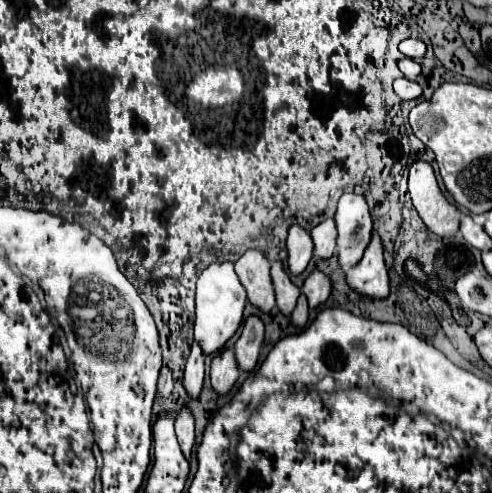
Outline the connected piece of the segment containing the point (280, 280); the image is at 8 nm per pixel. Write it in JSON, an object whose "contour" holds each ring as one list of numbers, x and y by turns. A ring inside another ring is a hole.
{"contour":[[273,262,271,264,271,282,273,282,273,290,275,290,275,298,277,298,277,308,281,310,283,316,289,316,297,304,299,298,299,288,291,282,289,274,285,272,281,262]]}

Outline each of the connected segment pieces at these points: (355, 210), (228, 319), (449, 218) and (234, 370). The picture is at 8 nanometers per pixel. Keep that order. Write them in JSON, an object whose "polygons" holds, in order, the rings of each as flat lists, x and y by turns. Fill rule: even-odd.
{"polygons":[[[343,194,335,212,337,258,341,268,353,268,371,240,371,216,363,196]],[[231,262,211,264,205,268,197,280,197,294,195,294,195,342,201,348,203,356,217,354,227,340,237,332,243,310,247,304,245,290,241,290,241,282,233,270]],[[417,160,409,168,409,196,411,202,421,216,423,224,441,238,455,236,461,222,461,212,455,204,451,204,435,178,431,164]],[[223,350,221,356,215,356,211,362,211,386,219,396,223,396,231,392,237,378,239,378,239,368,233,358,233,352]]]}

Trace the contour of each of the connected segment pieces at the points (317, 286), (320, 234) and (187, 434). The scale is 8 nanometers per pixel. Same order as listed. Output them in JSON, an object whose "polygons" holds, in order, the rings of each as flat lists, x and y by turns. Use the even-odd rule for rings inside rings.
{"polygons":[[[315,270,315,272,311,272,311,276,305,280,301,292,307,296,309,308,313,310,313,308,317,308,321,302,325,302,325,300,329,298,331,282,329,282,329,278,327,278,323,272]],[[325,220,323,224,315,226,311,232,313,238,313,258,325,260,331,258,335,252,335,234,333,234,333,220]],[[189,406,179,410,177,420,175,420,175,434,177,434,183,456,187,460,191,460,191,450,193,450,193,444,195,444,195,430,193,430,193,416,191,416]]]}

